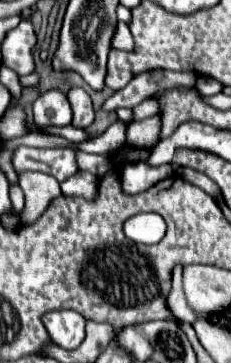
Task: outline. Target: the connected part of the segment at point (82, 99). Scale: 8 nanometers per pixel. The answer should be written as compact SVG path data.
M71 88L67 98L73 110L71 126L87 128L93 122L93 106L91 106L91 98L87 96L87 92L83 88Z

